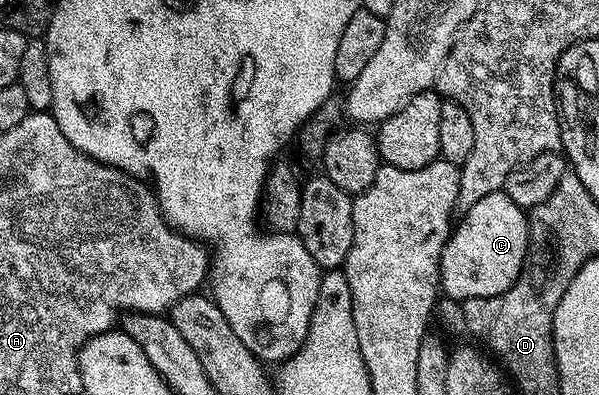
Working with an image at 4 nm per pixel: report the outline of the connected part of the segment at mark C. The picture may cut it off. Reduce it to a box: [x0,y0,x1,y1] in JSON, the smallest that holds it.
[439,190,529,299]

